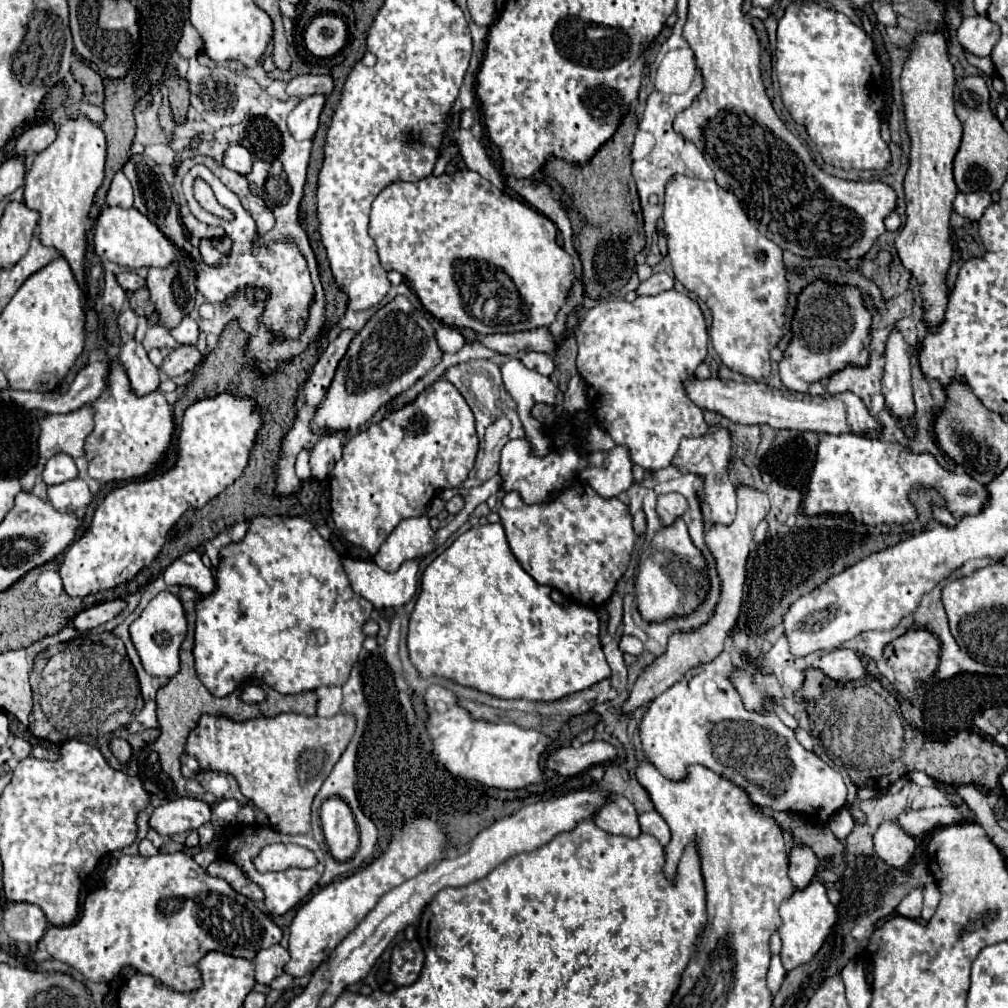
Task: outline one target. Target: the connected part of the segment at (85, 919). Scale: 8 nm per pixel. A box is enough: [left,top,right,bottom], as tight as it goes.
[42,853,282,993]

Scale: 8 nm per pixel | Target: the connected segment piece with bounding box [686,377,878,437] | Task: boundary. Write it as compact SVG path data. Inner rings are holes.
M718 377L710 379L692 379L686 383L688 397L702 409L720 413L734 423L746 425L770 425L774 429L796 429L796 431L814 431L814 433L860 433L872 435L878 431L878 421L868 413L862 399L854 393L840 393L832 397L812 397L796 391L772 389L764 383L736 383Z

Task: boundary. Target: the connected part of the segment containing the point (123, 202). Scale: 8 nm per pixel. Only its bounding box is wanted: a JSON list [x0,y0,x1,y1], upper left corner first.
[106,171,134,209]

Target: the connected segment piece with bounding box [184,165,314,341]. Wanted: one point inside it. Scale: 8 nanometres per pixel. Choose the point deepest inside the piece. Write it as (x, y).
(279, 268)

